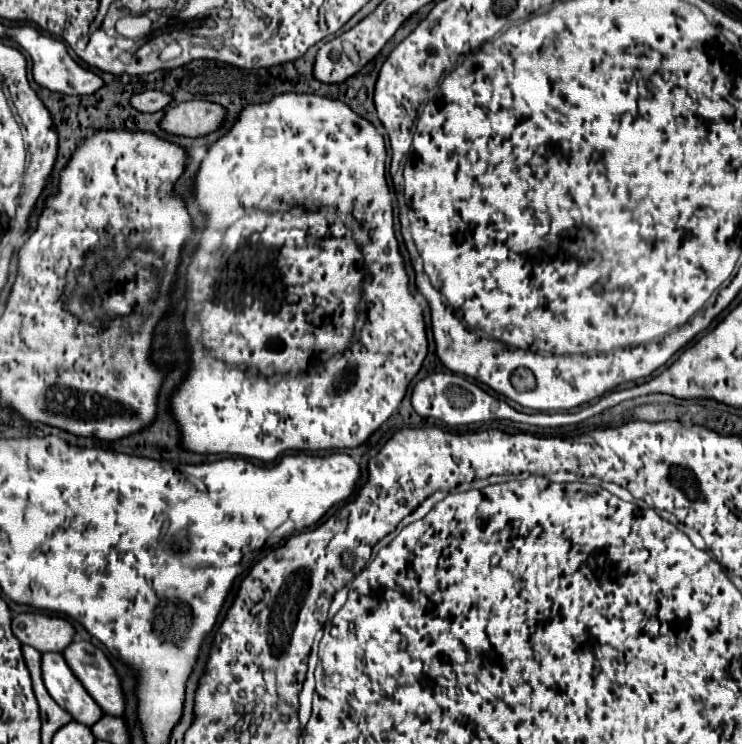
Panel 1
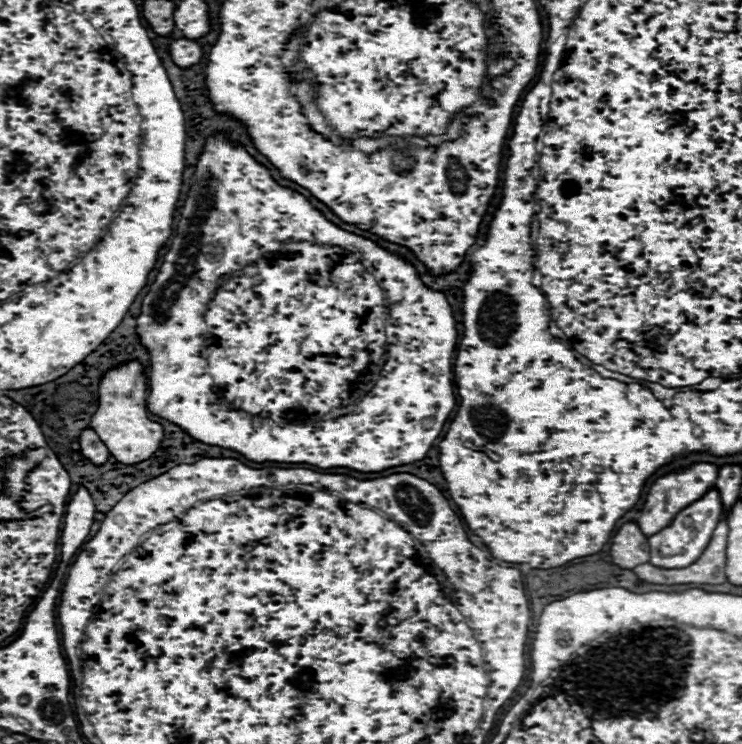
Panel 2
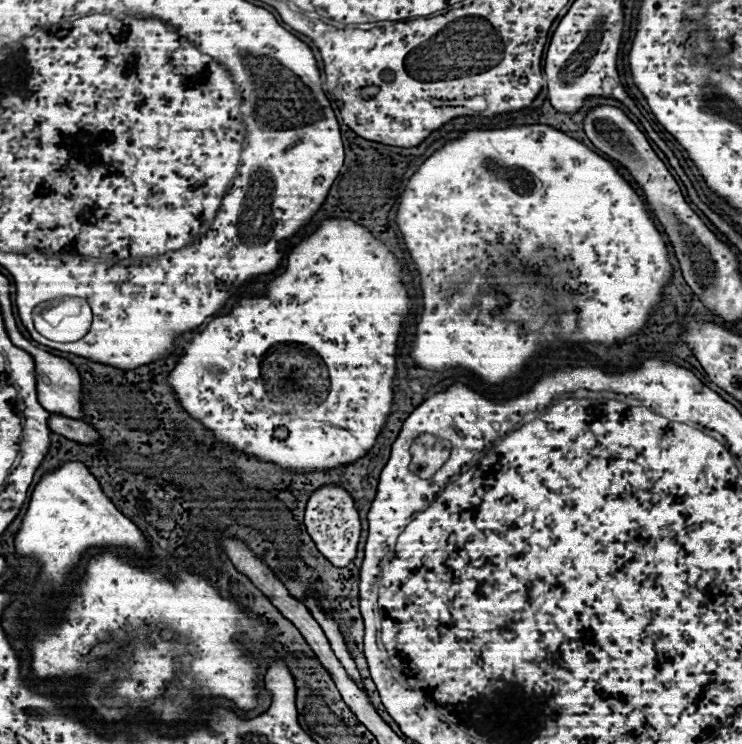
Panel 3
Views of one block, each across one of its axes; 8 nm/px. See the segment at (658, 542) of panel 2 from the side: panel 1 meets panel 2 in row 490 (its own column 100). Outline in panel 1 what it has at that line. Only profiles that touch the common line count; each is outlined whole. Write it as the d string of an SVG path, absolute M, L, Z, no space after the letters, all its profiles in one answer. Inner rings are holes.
M62 654L42 656L42 676L50 696L64 710L68 710L76 722L92 726L104 716L102 708L96 704L92 696L86 694L86 688L74 676Z

